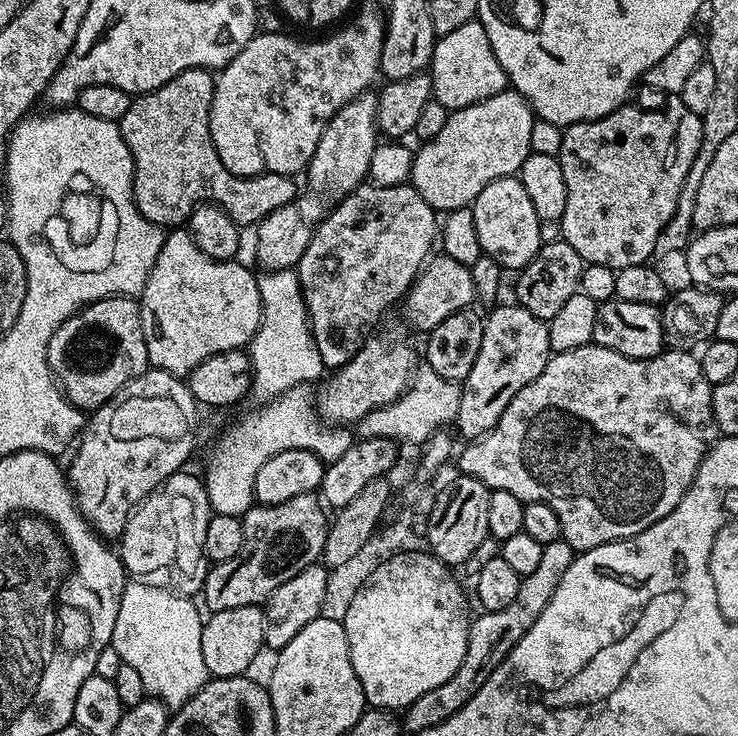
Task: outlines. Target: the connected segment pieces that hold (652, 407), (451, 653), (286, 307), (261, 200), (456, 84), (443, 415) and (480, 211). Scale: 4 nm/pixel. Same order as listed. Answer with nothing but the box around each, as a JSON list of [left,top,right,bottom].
[[459,343,721,553],[342,551,469,709],[250,269,326,393],[118,68,298,226],[430,19,508,110],[356,364,460,446],[470,176,542,268]]

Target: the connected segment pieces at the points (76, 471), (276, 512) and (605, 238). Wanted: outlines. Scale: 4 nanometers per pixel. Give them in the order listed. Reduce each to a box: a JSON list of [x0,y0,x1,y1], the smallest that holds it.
[[66,370,198,542],[202,494,330,613],[558,98,703,269]]

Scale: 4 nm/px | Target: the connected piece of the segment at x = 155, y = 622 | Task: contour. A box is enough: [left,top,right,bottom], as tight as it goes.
[111,578,210,710]

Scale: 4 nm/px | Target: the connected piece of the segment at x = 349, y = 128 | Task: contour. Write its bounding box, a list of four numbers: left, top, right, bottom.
[306,90,378,198]

